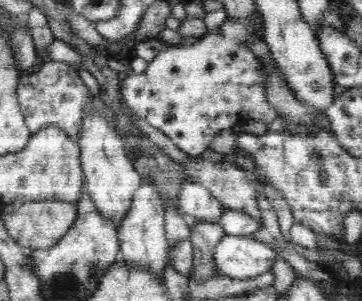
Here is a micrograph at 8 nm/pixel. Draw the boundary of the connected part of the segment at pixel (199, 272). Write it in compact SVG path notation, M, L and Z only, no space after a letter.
M203 220L189 227L188 239L190 239L193 255L193 272L188 279L206 280L219 274L214 264L214 245L226 234L219 223L211 223Z

